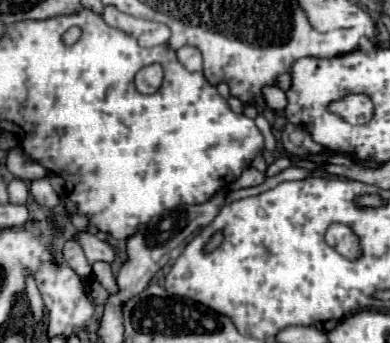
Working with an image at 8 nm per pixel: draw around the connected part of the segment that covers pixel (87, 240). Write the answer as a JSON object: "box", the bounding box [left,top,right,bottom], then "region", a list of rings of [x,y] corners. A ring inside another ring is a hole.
{"box":[76,231,114,263],"region":[[[80,231],[76,241],[84,249],[90,263],[94,263],[94,261],[108,261],[110,263],[114,259],[114,249],[106,241],[100,241],[98,237],[94,237],[88,231]]]}

